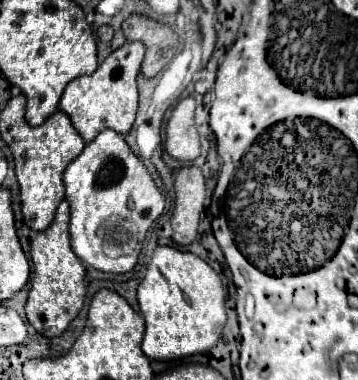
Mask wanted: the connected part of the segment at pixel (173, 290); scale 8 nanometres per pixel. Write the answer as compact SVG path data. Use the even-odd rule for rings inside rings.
M156 247L138 287L138 305L146 321L142 351L154 361L172 361L210 351L226 323L226 293L218 273L200 257L174 247Z

